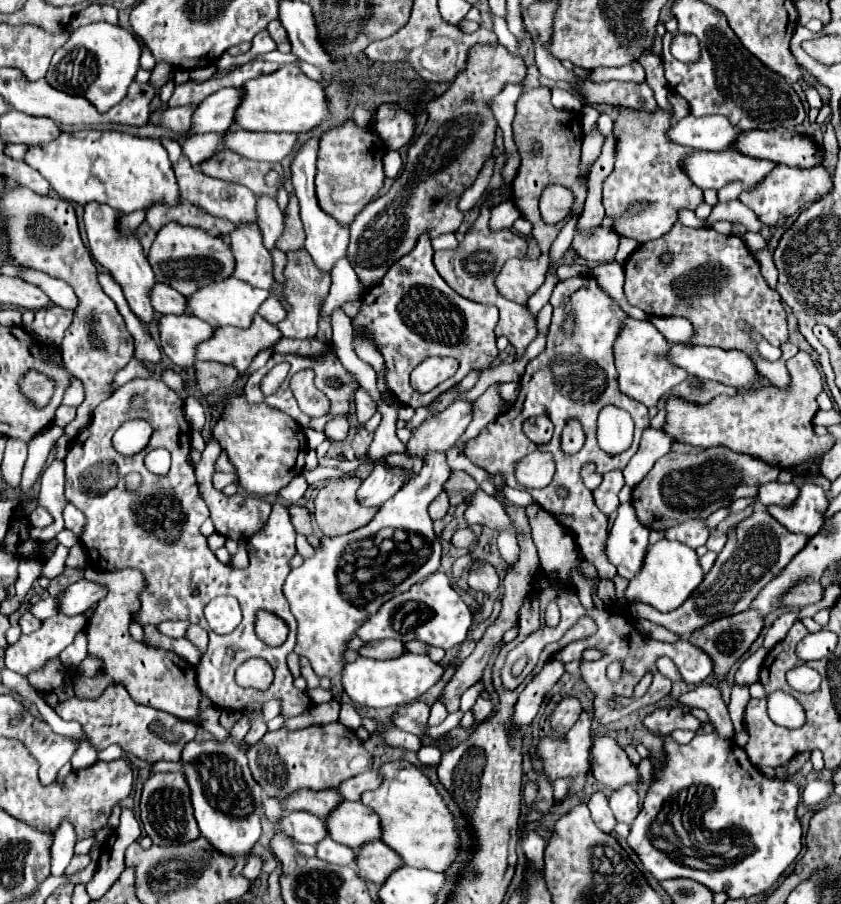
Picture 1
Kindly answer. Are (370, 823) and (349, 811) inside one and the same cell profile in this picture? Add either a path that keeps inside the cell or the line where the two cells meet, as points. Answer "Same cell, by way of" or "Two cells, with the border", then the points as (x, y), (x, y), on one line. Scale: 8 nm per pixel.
Same cell, by way of (360, 817)

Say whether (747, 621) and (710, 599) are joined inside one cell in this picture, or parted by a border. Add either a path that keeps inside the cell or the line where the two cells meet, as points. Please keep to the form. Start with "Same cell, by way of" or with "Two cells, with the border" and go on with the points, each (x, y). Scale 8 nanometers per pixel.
Two cells, with the border (687, 637), (689, 637), (689, 633), (703, 628), (706, 624), (711, 624), (714, 620), (733, 616), (750, 609)

